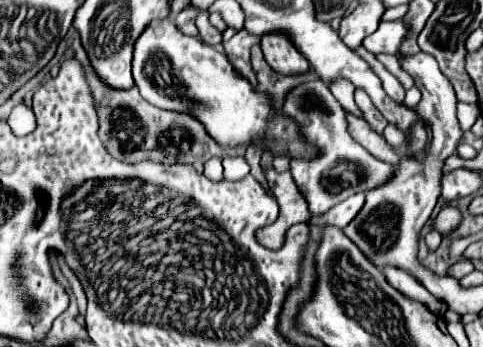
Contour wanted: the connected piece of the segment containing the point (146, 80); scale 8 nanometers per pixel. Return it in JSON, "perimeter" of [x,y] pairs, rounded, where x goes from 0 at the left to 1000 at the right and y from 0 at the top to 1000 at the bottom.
{"perimeter":[[[356,52],[315,58],[290,98],[273,167],[273,219],[294,282],[340,317],[406,334],[460,421],[530,409],[563,438],[592,438],[600,455],[646,455],[654,444],[621,392],[609,346],[567,323],[555,305],[555,282],[518,254],[460,150],[422,127],[414,110],[381,104]]]}

